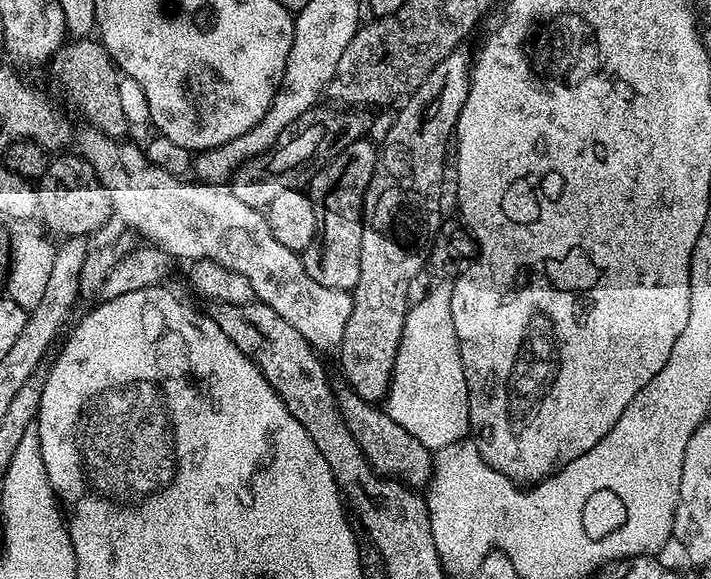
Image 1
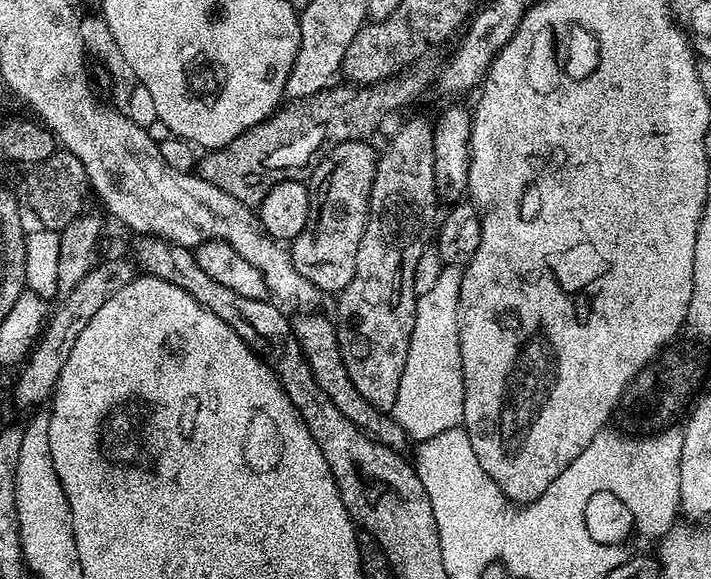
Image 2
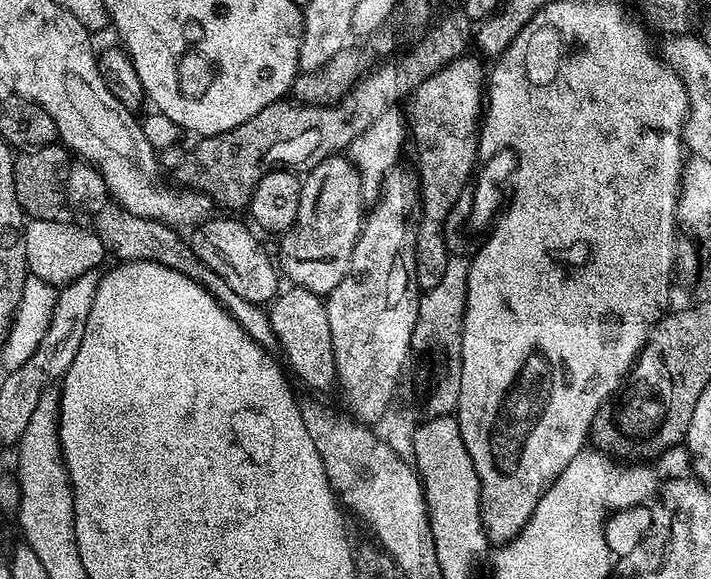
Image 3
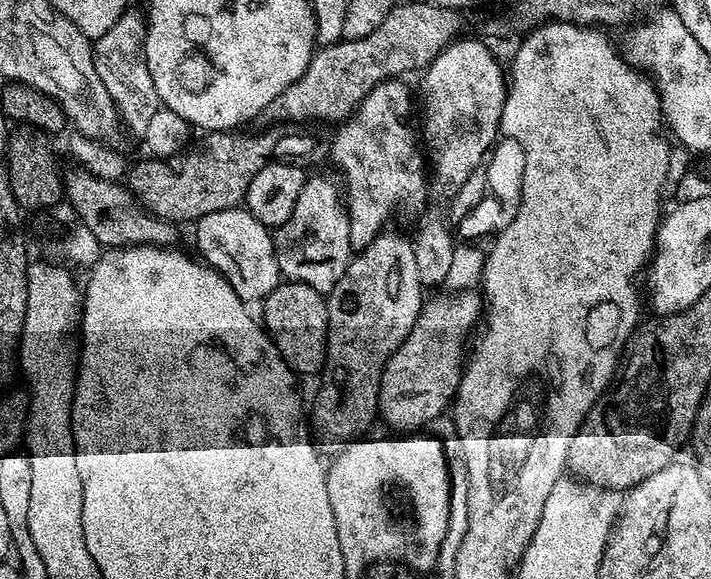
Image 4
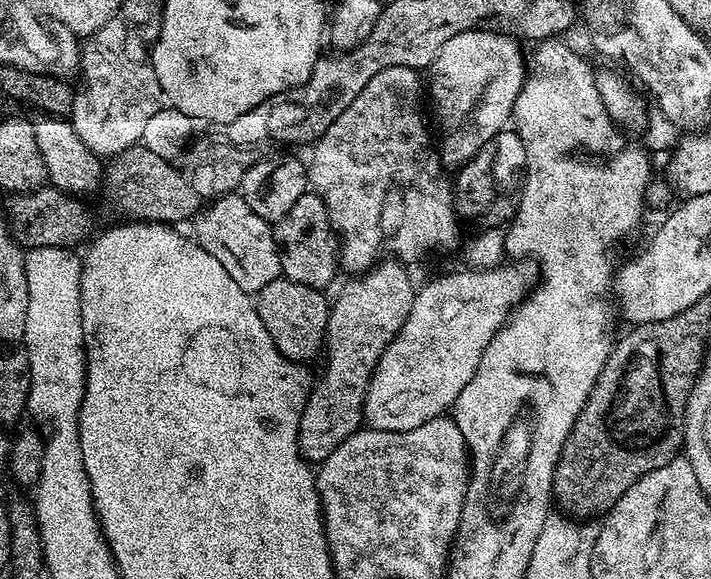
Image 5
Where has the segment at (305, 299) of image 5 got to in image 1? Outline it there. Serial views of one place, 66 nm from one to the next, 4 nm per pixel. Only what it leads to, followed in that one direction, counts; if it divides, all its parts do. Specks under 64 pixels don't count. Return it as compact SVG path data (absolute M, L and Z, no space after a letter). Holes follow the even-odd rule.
M347 386L335 389L336 404L340 407L342 418L354 438L354 442L362 450L362 454L372 464L372 468L389 480L399 480L417 490L427 489L432 479L433 449L427 448L414 438L413 434L404 430L394 422L383 407L373 401L359 396L353 388Z

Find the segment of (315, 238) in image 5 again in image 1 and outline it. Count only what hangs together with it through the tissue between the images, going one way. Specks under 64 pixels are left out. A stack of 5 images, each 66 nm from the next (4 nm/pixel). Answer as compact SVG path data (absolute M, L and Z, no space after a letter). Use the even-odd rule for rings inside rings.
M365 138L363 140L359 140L358 142L354 142L350 146L346 146L346 150L342 150L341 152L337 152L336 156L338 158L344 158L346 160L346 164L342 166L342 170L340 173L342 174L341 178L338 180L337 185L334 186L332 190L328 194L326 194L326 198L322 203L322 211L318 216L318 235L316 240L311 244L307 250L302 254L302 259L304 261L304 265L306 266L306 274L310 274L310 278L314 278L314 282L322 282L322 286L330 286L334 290L342 290L343 292L351 292L353 288L356 287L356 283L358 282L358 274L362 270L362 230L364 229L364 195L366 194L366 190L370 186L370 178L374 178L374 166L378 162L378 148L375 143L371 139Z

